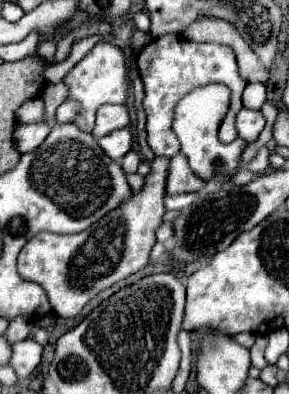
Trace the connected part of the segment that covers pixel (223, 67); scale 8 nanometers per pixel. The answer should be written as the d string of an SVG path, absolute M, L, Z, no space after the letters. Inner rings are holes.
M168 33L164 37L158 37L158 41L148 43L140 53L138 53L138 71L144 81L144 111L148 115L146 131L148 131L148 145L154 151L154 155L162 157L174 157L180 153L180 143L172 131L172 121L174 121L174 107L178 101L190 93L196 87L208 85L209 83L221 83L232 91L232 105L228 107L226 117L222 119L220 125L220 141L230 143L236 139L236 127L234 127L234 117L242 109L242 91L246 87L246 81L240 79L238 65L234 51L224 45L216 43L192 43L184 41L182 35ZM182 39L182 41L176 41ZM160 45L160 47L158 47Z

